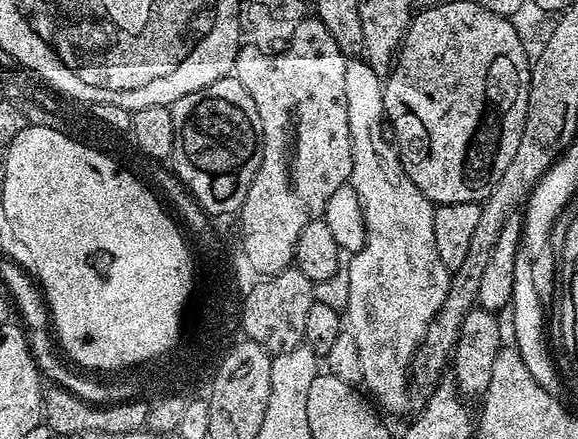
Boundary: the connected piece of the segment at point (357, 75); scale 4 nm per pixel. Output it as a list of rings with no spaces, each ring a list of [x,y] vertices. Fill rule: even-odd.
[[[349,59],[345,63],[343,83],[347,91],[347,123],[351,127],[351,175],[349,176],[349,181],[361,203],[361,214],[365,220],[365,242],[361,250],[352,254],[350,259],[350,295],[347,306],[347,329],[348,332],[355,335],[355,339],[359,343],[359,360],[361,360],[363,366],[361,385],[367,390],[368,396],[382,410],[385,408],[389,413],[401,413],[408,407],[409,393],[411,394],[409,367],[413,364],[413,356],[423,339],[423,335],[427,331],[427,327],[431,323],[431,319],[435,319],[439,307],[443,307],[443,299],[447,299],[447,287],[449,286],[451,271],[447,267],[443,267],[443,259],[439,259],[439,250],[435,247],[435,219],[433,218],[435,206],[433,202],[426,199],[423,191],[419,191],[419,187],[415,187],[415,183],[411,183],[411,179],[403,171],[401,158],[394,142],[387,136],[387,118],[385,108],[383,107],[383,91],[385,87],[382,77],[364,59]]]

